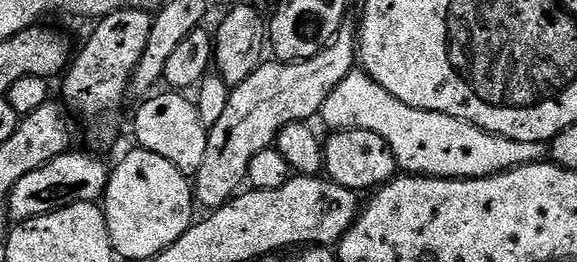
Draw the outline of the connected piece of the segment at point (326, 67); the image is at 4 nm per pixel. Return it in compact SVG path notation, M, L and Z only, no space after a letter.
M349 18L334 38L314 58L292 64L262 62L237 88L228 93L222 118L208 129L206 155L194 177L194 200L204 210L215 210L227 204L245 187L254 154L273 147L276 135L286 126L302 124L319 117L322 102L338 87L358 64L358 24Z

